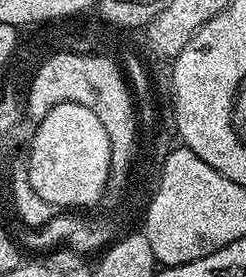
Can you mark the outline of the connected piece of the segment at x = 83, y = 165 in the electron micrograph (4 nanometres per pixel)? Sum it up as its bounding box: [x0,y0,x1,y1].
[27,104,115,210]

